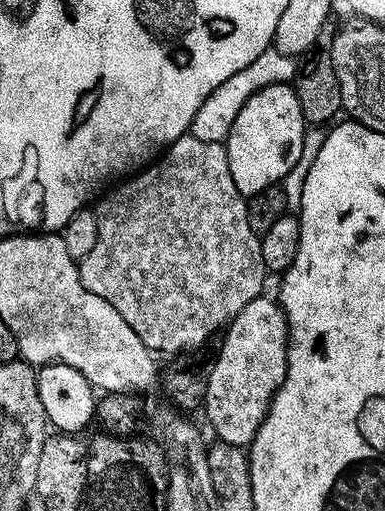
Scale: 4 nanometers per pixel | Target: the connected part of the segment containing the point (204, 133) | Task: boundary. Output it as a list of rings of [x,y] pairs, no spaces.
[[[274,48],[261,52],[261,56],[257,56],[257,60],[249,64],[249,68],[241,68],[241,72],[229,76],[229,80],[225,80],[225,84],[215,89],[201,104],[201,108],[197,108],[197,116],[193,116],[191,121],[190,134],[197,136],[197,140],[226,143],[229,132],[233,128],[233,120],[237,120],[237,112],[245,108],[245,100],[249,100],[249,96],[253,96],[266,86],[278,82],[294,83],[300,69],[300,63],[293,55],[285,55]]]

